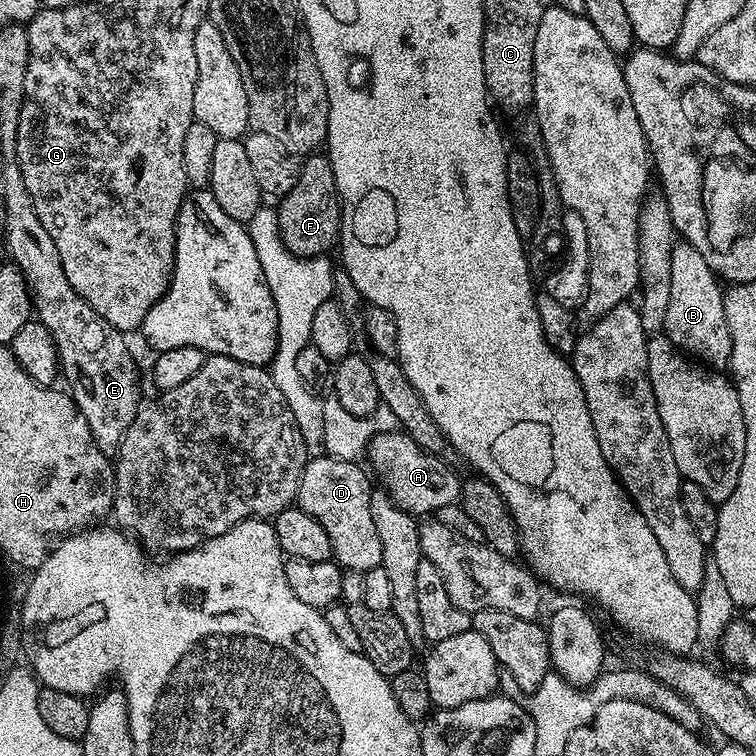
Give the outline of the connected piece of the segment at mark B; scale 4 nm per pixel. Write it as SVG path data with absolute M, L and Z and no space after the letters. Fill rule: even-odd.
M677 243L670 258L670 300L664 332L675 348L713 370L727 369L732 359L732 335L726 322L724 294L721 281L706 266L706 258L698 254L695 246Z

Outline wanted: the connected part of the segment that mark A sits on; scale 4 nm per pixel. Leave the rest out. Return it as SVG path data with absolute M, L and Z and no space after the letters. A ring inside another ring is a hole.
M403 430L387 432L386 434L378 434L368 444L366 460L372 463L371 471L384 479L382 484L383 491L387 492L396 505L402 510L406 510L411 516L424 518L427 514L434 514L442 506L450 506L457 503L460 498L460 486L462 483L461 477L456 477L450 469L443 463L441 457L430 454L426 450L422 450L422 446L418 446L418 442L414 442L414 438L410 438Z

